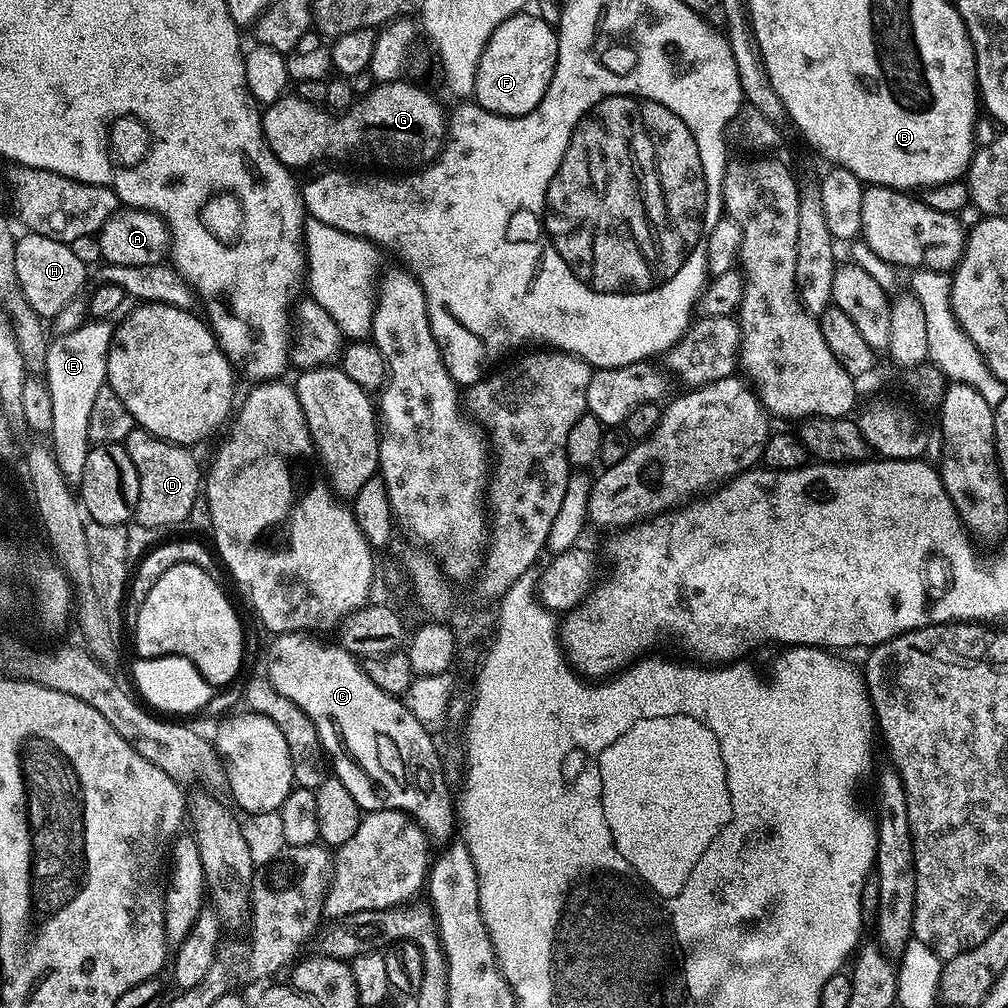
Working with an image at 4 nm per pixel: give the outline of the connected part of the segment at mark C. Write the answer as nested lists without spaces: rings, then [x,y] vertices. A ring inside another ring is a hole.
[[[282,632],[273,635],[271,639],[272,645],[268,648],[268,669],[266,669],[266,675],[268,681],[270,681],[274,686],[276,693],[278,693],[282,698],[290,698],[290,702],[297,704],[297,706],[304,711],[306,718],[311,722],[311,724],[314,723],[314,718],[316,718],[316,720],[320,720],[320,722],[324,722],[326,718],[330,718],[330,722],[332,722],[332,730],[334,730],[336,740],[338,740],[338,746],[340,746],[340,752],[342,752],[342,754],[344,754],[350,762],[354,762],[354,764],[362,764],[362,754],[360,753],[361,736],[362,739],[369,740],[368,748],[370,751],[376,752],[374,756],[377,761],[382,758],[387,758],[388,756],[398,756],[398,760],[392,760],[392,762],[396,762],[396,764],[400,762],[402,766],[404,766],[404,764],[408,764],[406,768],[383,768],[379,763],[375,765],[373,771],[374,774],[372,776],[372,784],[376,787],[377,798],[380,799],[380,801],[378,801],[379,807],[396,808],[399,812],[406,812],[412,817],[413,820],[416,821],[417,824],[420,825],[421,828],[424,829],[425,833],[427,833],[433,841],[444,839],[444,841],[447,841],[449,839],[447,836],[452,830],[452,820],[454,824],[454,798],[452,800],[447,790],[444,789],[444,772],[440,769],[440,756],[436,753],[435,742],[432,741],[432,738],[434,738],[433,733],[427,728],[424,728],[423,723],[413,714],[411,709],[408,708],[407,703],[405,703],[403,699],[387,693],[386,690],[379,689],[378,686],[375,685],[374,681],[367,676],[365,669],[362,667],[361,661],[357,659],[357,657],[351,656],[346,649],[341,648],[339,643],[332,642],[332,644],[323,644],[323,642],[320,641],[323,639],[317,638],[312,634],[305,634],[303,632]]]

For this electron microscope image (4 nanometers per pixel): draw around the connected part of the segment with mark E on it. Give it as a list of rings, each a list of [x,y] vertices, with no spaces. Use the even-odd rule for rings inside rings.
[[[109,319],[82,322],[72,330],[55,335],[49,341],[42,361],[50,398],[53,399],[53,425],[48,439],[64,479],[73,486],[79,485],[92,447],[89,438],[91,407],[98,390],[107,383],[109,349],[114,336],[115,325]]]

